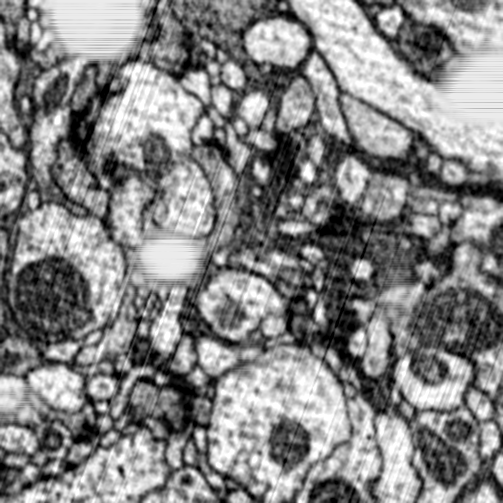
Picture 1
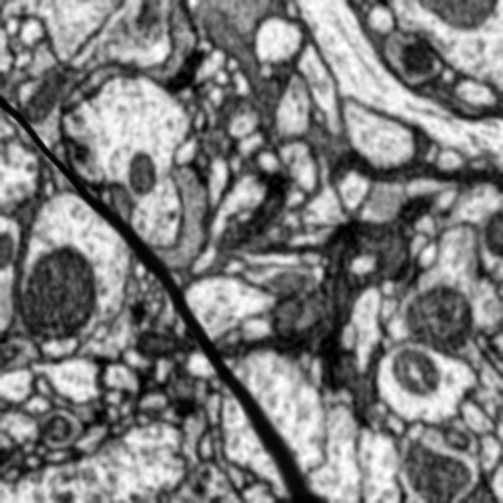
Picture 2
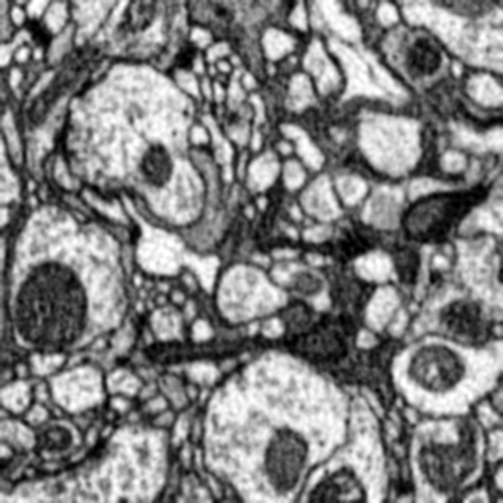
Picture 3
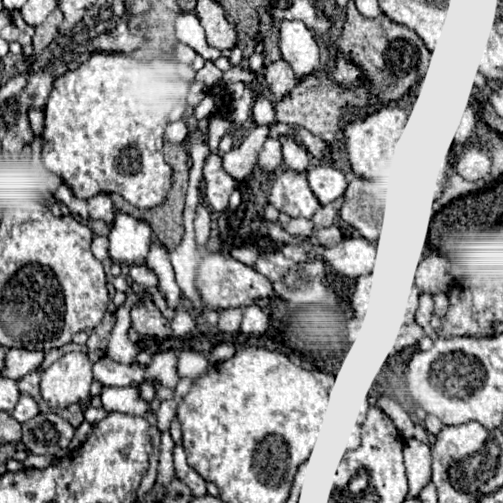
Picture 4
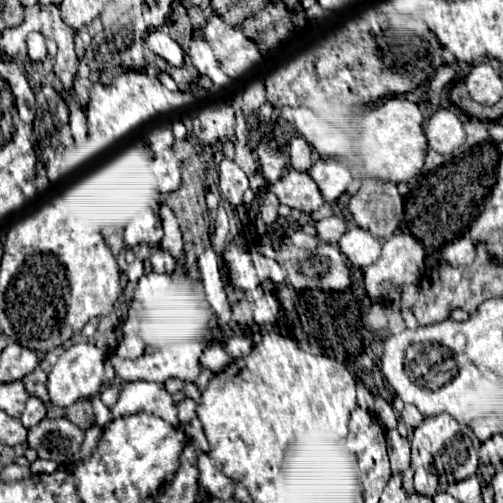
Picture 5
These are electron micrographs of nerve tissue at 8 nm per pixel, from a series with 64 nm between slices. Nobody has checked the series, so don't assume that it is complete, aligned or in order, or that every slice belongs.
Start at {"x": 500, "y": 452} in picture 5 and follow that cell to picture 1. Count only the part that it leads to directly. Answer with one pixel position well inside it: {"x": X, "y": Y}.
{"x": 491, "y": 437}

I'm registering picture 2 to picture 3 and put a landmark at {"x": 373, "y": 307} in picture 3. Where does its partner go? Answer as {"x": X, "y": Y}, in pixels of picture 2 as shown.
{"x": 363, "y": 301}

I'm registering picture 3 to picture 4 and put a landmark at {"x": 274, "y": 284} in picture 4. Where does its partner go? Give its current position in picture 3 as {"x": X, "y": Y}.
{"x": 295, "y": 292}

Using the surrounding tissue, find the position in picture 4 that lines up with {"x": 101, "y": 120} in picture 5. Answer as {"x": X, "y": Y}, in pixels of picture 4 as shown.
{"x": 60, "y": 100}

